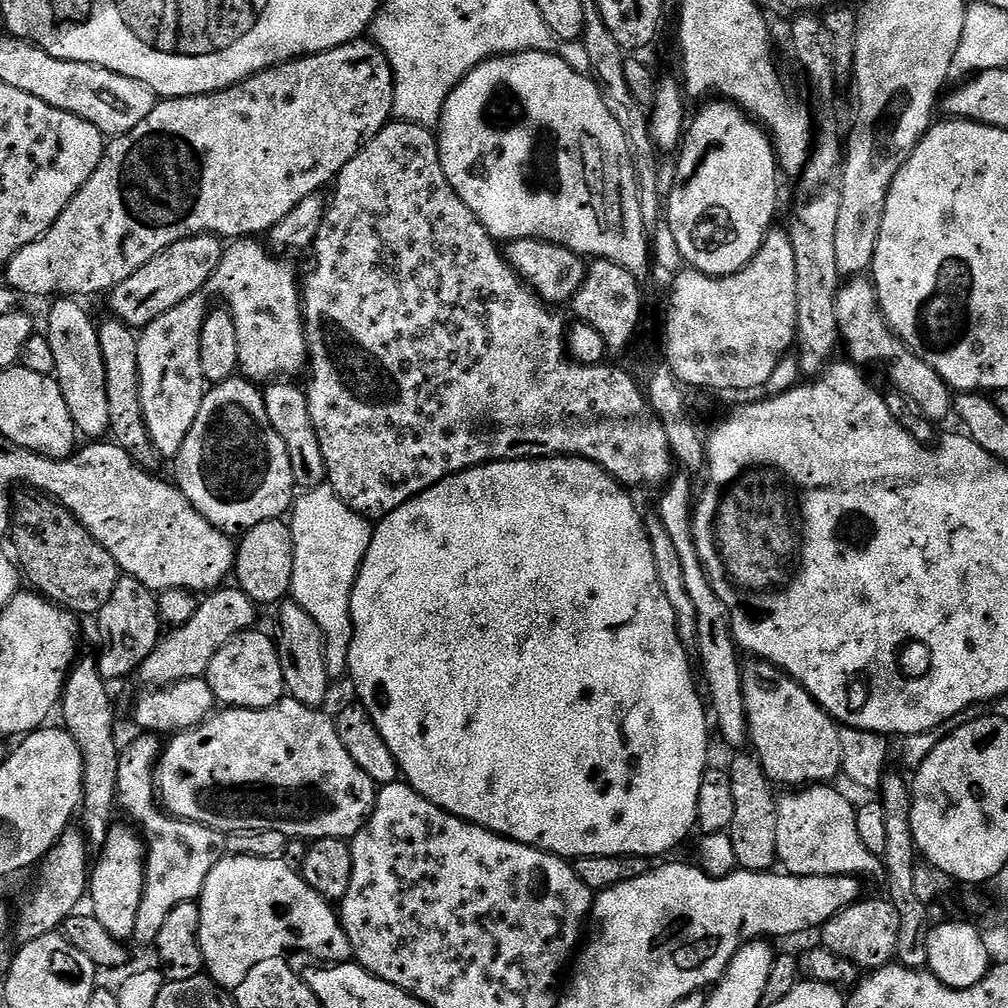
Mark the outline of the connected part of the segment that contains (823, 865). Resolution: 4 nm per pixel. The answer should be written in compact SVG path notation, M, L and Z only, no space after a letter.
M814 784L799 790L788 790L777 799L778 806L778 850L779 867L789 876L872 876L882 868L881 857L870 854L858 838L856 821L857 805L851 804L838 789L828 784Z

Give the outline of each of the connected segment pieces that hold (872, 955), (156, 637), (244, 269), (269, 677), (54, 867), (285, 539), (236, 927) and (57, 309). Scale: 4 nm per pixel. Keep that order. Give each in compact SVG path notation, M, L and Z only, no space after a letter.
M862 898L846 910L834 914L834 918L830 918L830 922L826 922L824 927L819 929L819 943L826 950L838 954L838 958L846 958L850 962L854 962L857 969L885 968L896 958L899 925L898 910L894 910L891 900Z
M121 575L110 602L102 606L100 620L100 653L95 653L98 673L104 681L124 680L142 666L142 662L160 641L162 625L158 614L157 593L150 591L138 578Z
M240 238L224 249L221 264L210 278L206 291L194 293L180 305L154 318L138 336L138 374L142 414L157 457L174 458L198 418L206 381L202 374L200 339L210 305L209 293L225 300L240 339L240 367L243 379L257 386L296 378L309 367L308 338L304 334L302 284L296 280L291 259L272 255L259 239Z
M261 630L239 632L210 662L206 679L210 690L221 705L229 708L269 708L285 699L282 662L276 649L277 641Z
M69 826L62 834L62 838L58 838L56 845L43 858L39 870L40 889L33 894L32 904L26 905L20 912L20 925L16 928L16 936L20 942L53 935L63 925L66 917L73 915L78 902L87 897L90 849L83 831L79 827Z
M283 519L271 520L247 529L240 538L236 549L235 583L257 606L279 605L292 590L294 538L291 527Z
M225 855L214 866L214 870L210 870L210 878L206 878L206 886L202 890L198 901L200 910L200 955L202 957L203 967L206 969L207 975L215 984L220 985L225 990L234 990L249 971L249 965L253 961L261 960L261 957L272 956L273 953L281 952L281 949L293 948L297 954L304 952L308 956L313 956L316 962L323 962L325 965L347 964L353 959L352 947L346 938L344 928L340 924L340 917L334 911L333 905L329 901L324 900L309 884L304 881L303 876L295 867L291 868L288 864L283 864L283 859L263 860L262 858L254 858L253 856L230 856Z
M58 298L53 301L53 304L48 314L46 335L50 346L53 347L56 381L59 382L59 389L62 390L62 396L70 409L71 417L74 418L77 431L83 437L85 435L85 439L101 439L109 433L110 410L107 405L105 363L102 359L101 343L98 342L97 323L79 305L81 303L77 299Z

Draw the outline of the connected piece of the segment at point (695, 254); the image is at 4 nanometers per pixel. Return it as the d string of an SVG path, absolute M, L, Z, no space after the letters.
M731 101L712 103L691 117L678 149L680 161L674 164L673 186L666 196L666 222L670 230L674 230L678 250L687 267L705 272L707 276L729 276L752 261L764 239L773 231L772 219L778 216L775 206L778 161L769 133L748 113Z

